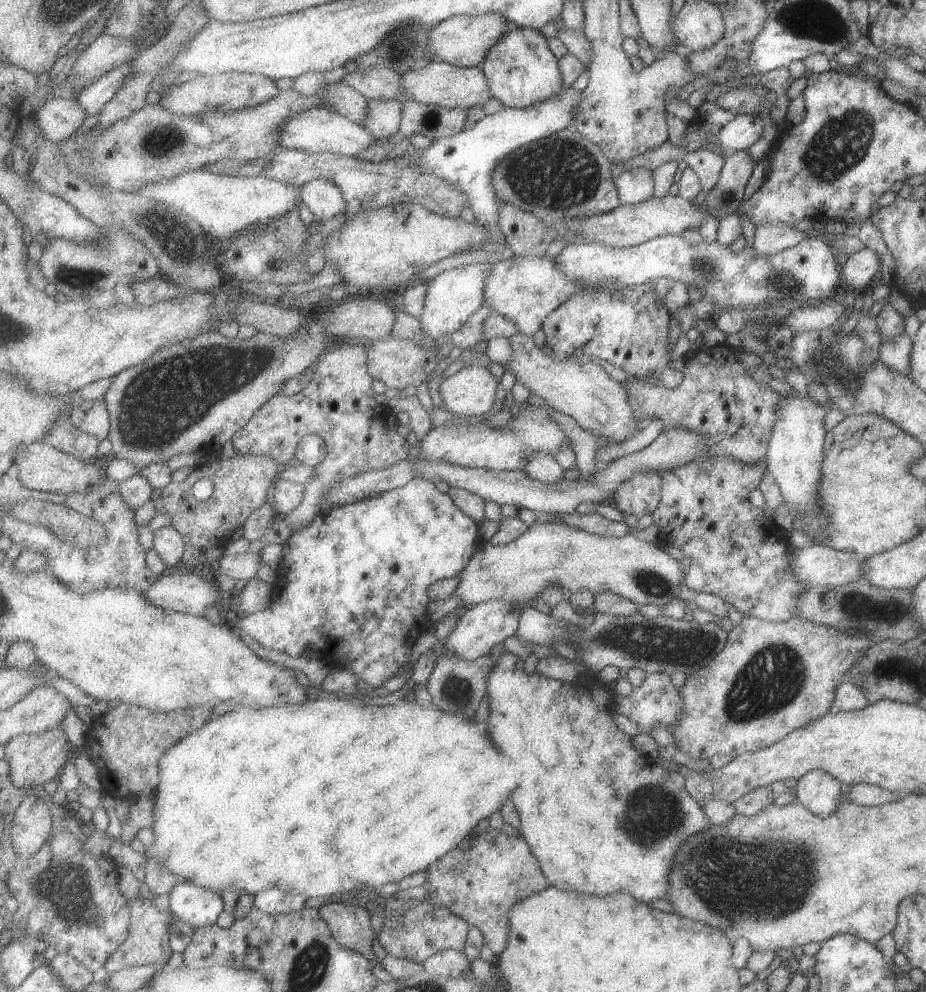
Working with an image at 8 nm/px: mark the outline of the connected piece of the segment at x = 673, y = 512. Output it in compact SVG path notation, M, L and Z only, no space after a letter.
M700 458L662 474L661 499L657 510L651 515L659 528L659 544L672 543L690 559L690 566L685 572L687 593L716 595L746 617L778 622L798 617L798 600L807 588L794 578L790 568L791 558L797 548L788 543L771 518L764 516L764 508L757 508L748 500L748 494L757 488L766 473L766 460L750 466L734 458Z

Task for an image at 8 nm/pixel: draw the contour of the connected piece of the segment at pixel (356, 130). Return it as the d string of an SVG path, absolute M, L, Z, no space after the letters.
M318 106L318 108L306 110L300 116L294 116L292 120L288 120L282 126L280 144L288 150L302 150L302 152L310 152L310 154L336 153L358 156L364 150L376 146L378 140L376 140L375 134L372 134L368 128L360 126L359 122L354 122L351 118L330 107Z

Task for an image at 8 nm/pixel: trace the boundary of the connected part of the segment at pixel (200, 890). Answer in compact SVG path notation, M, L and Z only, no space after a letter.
M182 880L170 894L170 909L196 928L214 926L226 911L223 893Z

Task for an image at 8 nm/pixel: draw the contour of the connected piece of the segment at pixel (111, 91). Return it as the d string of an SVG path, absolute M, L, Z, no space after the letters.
M122 64L114 72L109 72L97 79L97 82L89 85L87 90L81 91L78 95L78 102L86 108L88 117L95 116L102 112L112 98L120 92L120 88L126 82L126 76L132 72L132 64Z

